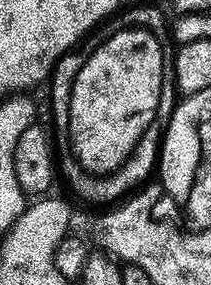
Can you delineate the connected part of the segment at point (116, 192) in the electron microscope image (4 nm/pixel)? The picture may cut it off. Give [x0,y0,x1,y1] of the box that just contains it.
[46,49,178,205]

